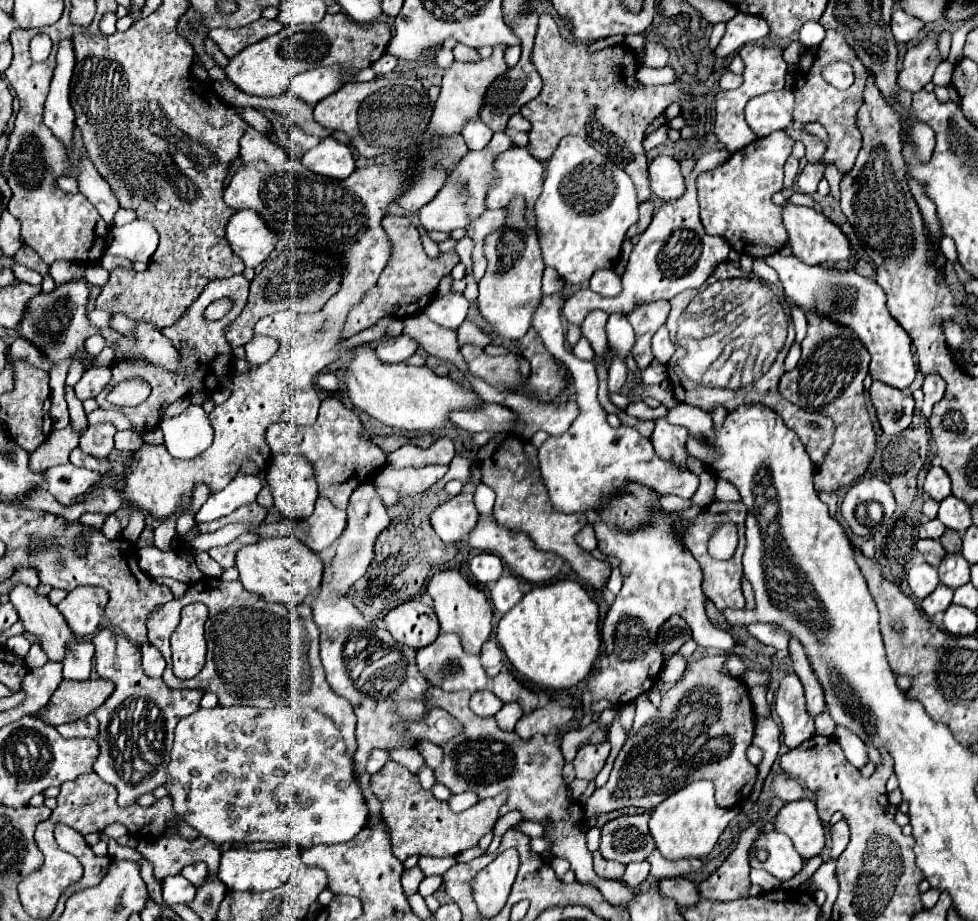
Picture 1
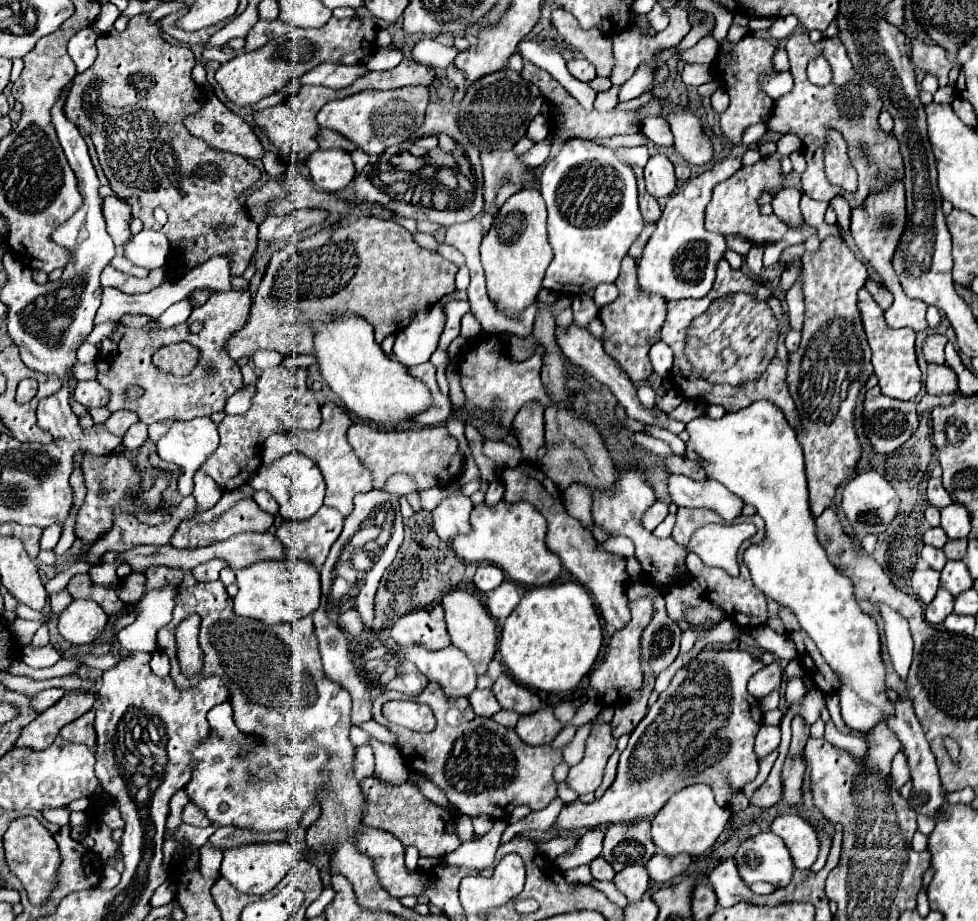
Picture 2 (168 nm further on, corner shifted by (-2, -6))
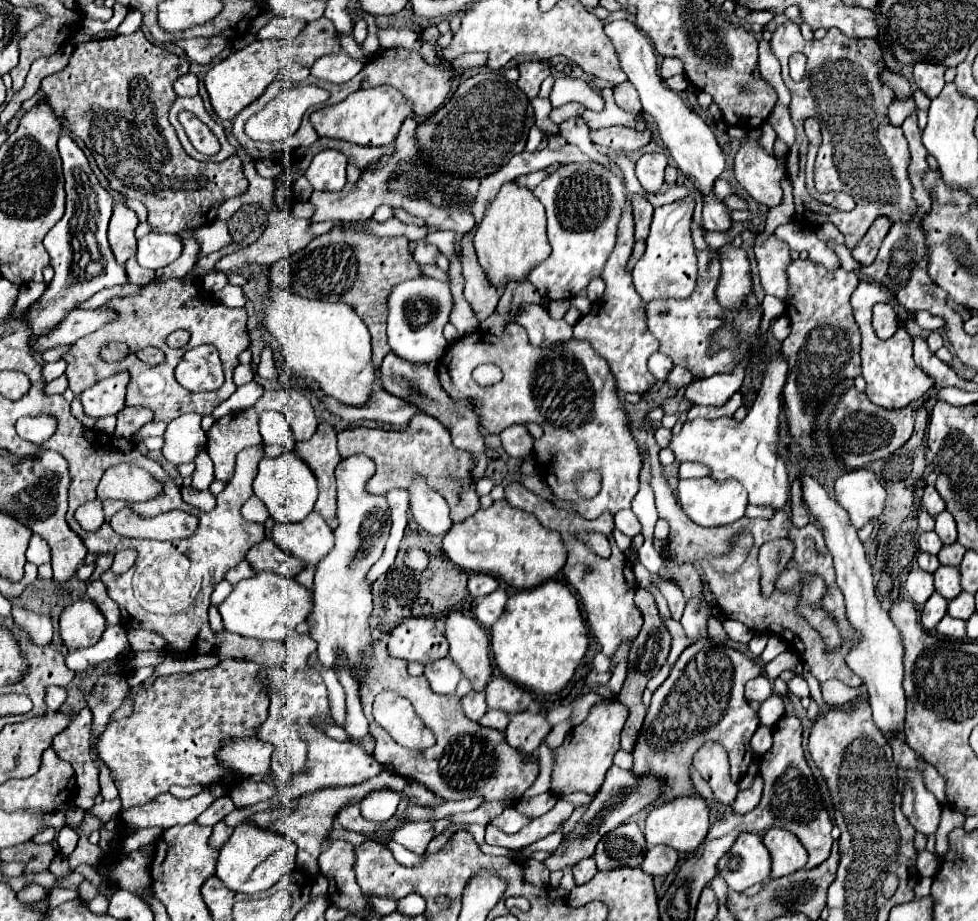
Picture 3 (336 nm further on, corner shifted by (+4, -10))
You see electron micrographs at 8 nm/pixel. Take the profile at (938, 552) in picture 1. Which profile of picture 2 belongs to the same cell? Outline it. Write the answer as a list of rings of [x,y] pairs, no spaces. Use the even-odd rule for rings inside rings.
[[[923,547],[923,551],[921,551],[921,555],[923,555],[923,559],[929,563],[929,567],[931,569],[937,569],[937,571],[941,571],[941,567],[947,563],[947,559],[945,559],[945,553],[941,551],[941,549],[935,549],[935,547]]]

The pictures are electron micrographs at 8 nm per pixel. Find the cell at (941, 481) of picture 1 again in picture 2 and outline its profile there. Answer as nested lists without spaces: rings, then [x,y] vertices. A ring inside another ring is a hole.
[[[931,477],[931,479],[929,479],[927,499],[929,499],[929,503],[931,503],[931,505],[935,505],[937,509],[943,509],[943,507],[947,507],[947,505],[951,505],[951,503],[953,503],[953,501],[951,501],[951,497],[949,497],[949,493],[947,493],[947,491],[945,491],[945,487],[941,485],[941,479],[935,479],[935,477]]]

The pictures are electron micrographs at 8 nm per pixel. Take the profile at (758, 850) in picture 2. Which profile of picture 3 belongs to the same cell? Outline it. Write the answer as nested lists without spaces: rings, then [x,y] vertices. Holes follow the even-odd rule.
[[[741,833],[717,867],[729,889],[741,893],[771,877],[771,855],[757,833]]]

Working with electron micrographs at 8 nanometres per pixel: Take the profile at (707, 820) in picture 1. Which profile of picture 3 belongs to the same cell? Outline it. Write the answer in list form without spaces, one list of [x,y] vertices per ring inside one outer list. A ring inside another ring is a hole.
[[[677,797],[669,803],[659,803],[645,821],[647,845],[669,845],[679,853],[693,853],[709,831],[709,807],[703,797]]]

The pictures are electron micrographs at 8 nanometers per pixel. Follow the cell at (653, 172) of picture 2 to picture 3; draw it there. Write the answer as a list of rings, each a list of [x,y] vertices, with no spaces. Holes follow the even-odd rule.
[[[649,153],[637,161],[637,169],[635,169],[637,179],[649,195],[659,193],[663,185],[665,167],[667,167],[667,157],[663,153]]]

